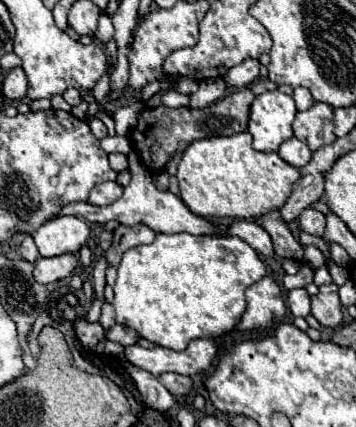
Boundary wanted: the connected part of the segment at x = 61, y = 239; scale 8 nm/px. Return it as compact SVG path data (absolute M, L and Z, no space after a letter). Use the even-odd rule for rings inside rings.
M55 217L43 223L33 235L41 257L77 253L89 237L89 227L81 217Z

